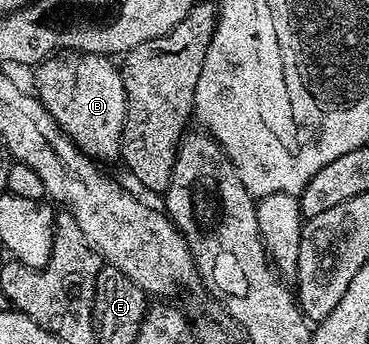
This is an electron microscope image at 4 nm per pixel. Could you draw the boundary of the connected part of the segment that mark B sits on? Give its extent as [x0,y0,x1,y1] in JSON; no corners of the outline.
[35,50,125,160]

